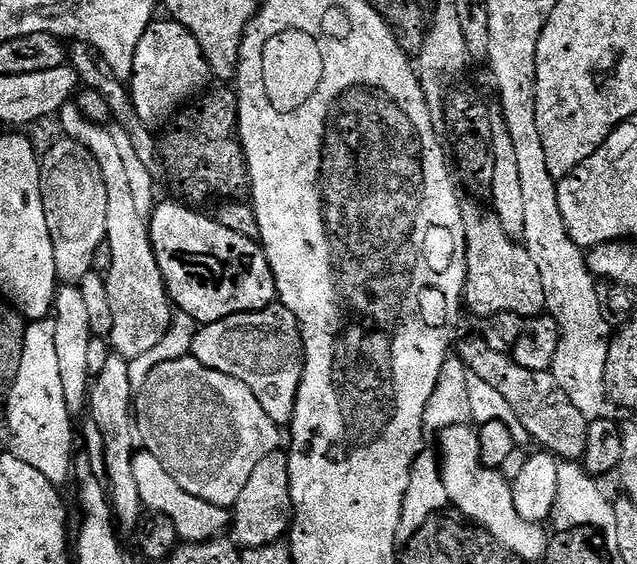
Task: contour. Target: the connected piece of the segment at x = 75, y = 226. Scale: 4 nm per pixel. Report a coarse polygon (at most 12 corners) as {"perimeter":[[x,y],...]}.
{"perimeter":[[57,139],[40,192],[57,280],[78,285],[108,237],[90,149]]}

